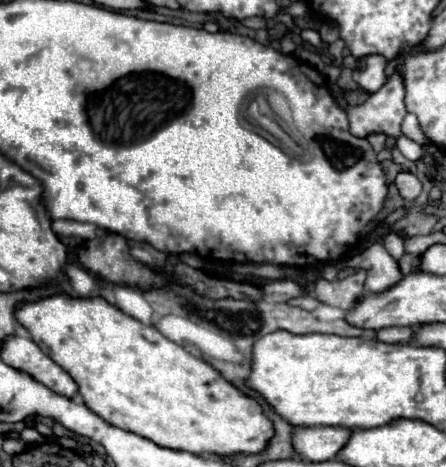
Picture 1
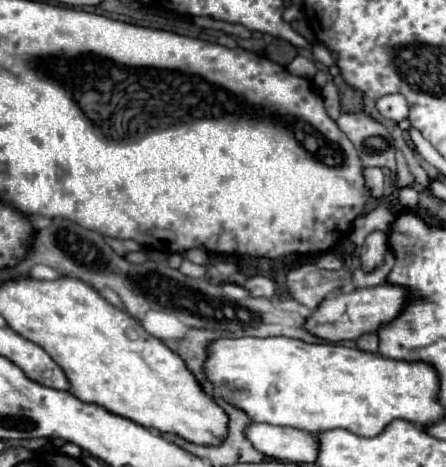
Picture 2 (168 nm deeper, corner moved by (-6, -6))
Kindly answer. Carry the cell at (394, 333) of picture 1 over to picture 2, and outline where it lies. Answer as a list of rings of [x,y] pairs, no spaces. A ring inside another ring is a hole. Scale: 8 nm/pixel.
[[[364,334],[356,340],[358,348],[366,350],[366,352],[376,352],[378,350],[378,336],[376,334]]]

